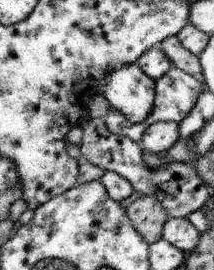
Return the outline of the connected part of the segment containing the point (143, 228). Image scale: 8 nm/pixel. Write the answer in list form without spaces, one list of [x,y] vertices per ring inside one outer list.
[[[140,195],[133,203],[126,207],[130,221],[134,228],[146,239],[147,242],[161,240],[162,232],[165,230],[165,223],[169,219],[167,209],[158,198],[149,195]]]

